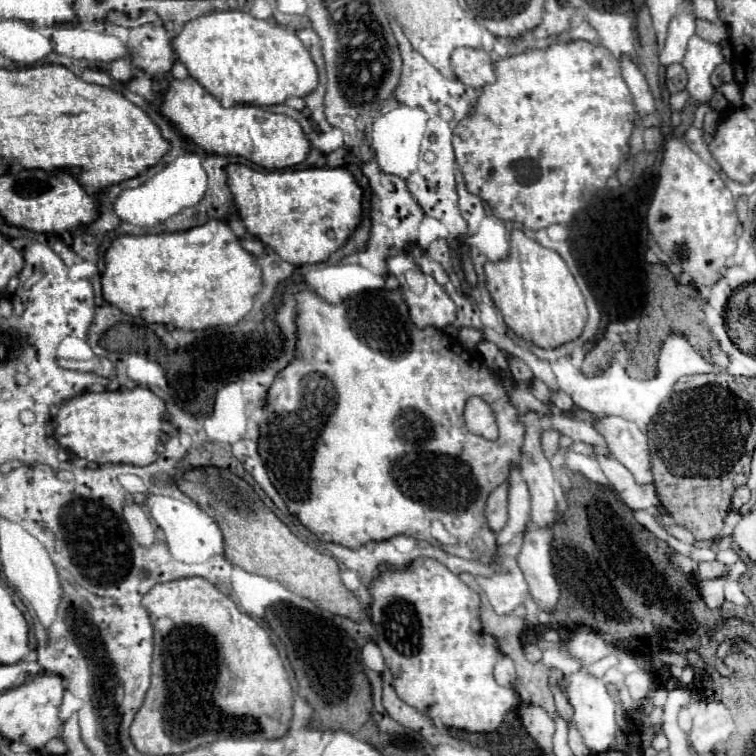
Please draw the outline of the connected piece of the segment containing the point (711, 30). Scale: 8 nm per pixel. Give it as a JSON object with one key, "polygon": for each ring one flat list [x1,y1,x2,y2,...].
{"polygon":[[697,20,697,34,709,42,715,42,719,44,721,40,727,40,727,26,721,22,721,24,711,24,707,20]]}

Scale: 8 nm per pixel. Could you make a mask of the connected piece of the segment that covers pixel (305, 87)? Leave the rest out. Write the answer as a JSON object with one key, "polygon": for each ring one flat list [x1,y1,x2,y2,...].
{"polygon":[[211,12,197,20,185,24,183,32,173,40,173,48,179,60,187,66,189,76,195,78,205,90,209,90,215,98,221,100,223,106,235,104,257,104,257,106,273,106,283,104,289,96,303,98,311,94,319,84,317,66,311,60,309,50,303,42,287,30,279,26,275,20,259,20,249,12]]}

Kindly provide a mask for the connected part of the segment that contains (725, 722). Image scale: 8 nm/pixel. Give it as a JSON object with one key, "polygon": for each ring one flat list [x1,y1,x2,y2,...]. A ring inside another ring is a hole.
{"polygon":[[701,702,701,704,707,706,703,706,697,712,689,734,691,746,697,754,713,752,715,744,725,742,735,730,733,716,723,702]]}

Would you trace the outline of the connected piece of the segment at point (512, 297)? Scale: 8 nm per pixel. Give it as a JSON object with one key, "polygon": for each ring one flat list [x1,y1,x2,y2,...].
{"polygon":[[523,230,511,232,511,248,505,260,485,264,485,282,505,324,519,338,539,348,557,348,581,336,587,322,587,306,575,278,555,250,541,246,525,236]]}

